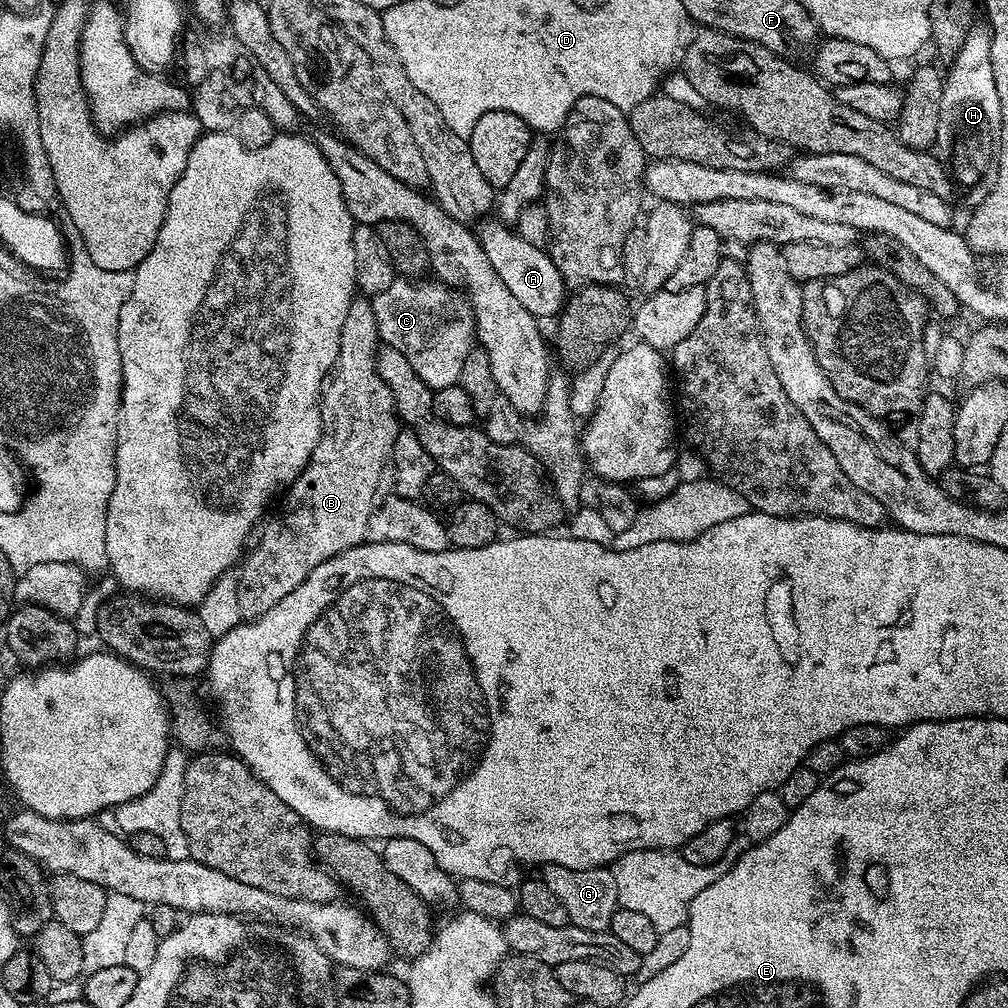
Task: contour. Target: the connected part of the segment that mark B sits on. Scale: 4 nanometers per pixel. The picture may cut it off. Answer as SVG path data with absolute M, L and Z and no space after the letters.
M353 298L350 310L346 310L346 318L342 321L342 338L338 346L336 366L320 397L318 446L314 446L314 454L302 474L298 474L296 481L283 493L279 501L280 513L267 517L262 540L250 549L239 565L238 603L245 621L257 620L259 616L266 614L266 610L278 606L278 602L282 602L286 594L298 590L298 586L306 582L314 566L365 543L370 514L375 510L381 495L380 483L383 480L385 483L386 473L390 468L394 438L402 430L390 386L386 386L386 382L382 382L382 378L378 378L376 373L376 350L380 343L380 331L371 299Z

